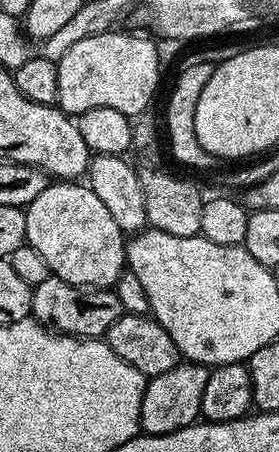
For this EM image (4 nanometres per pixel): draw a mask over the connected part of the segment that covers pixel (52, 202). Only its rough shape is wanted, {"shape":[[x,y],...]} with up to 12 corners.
{"shape":[[50,184],[24,210],[55,277],[115,287],[126,235],[87,185]]}

